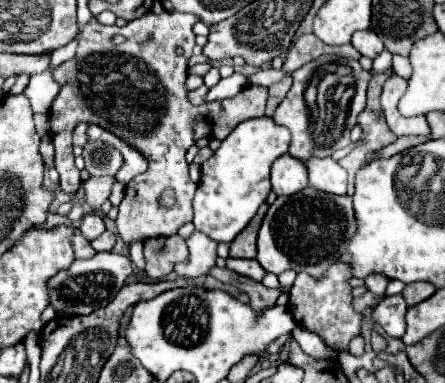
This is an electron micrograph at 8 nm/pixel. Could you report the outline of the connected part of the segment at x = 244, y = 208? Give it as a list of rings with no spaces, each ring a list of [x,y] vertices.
[[[272,117],[248,119],[240,123],[220,145],[220,149],[202,163],[202,179],[194,195],[194,227],[216,243],[230,243],[254,217],[270,193],[270,165],[288,151],[290,131]]]

